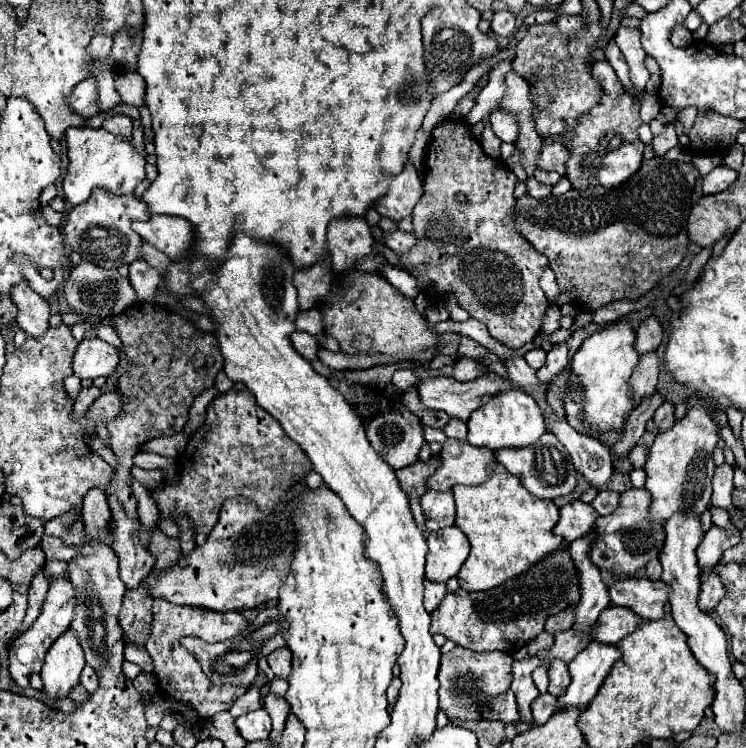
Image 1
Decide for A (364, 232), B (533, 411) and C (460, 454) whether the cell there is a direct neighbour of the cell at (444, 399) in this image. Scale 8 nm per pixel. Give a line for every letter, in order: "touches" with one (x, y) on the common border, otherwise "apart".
A: apart
B: touches (487, 398)
C: apart

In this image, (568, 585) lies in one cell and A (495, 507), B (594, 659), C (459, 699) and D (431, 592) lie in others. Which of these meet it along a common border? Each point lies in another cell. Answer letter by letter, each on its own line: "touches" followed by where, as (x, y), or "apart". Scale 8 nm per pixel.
A: touches (512, 577)
B: apart
C: touches (485, 651)
D: touches (439, 604)

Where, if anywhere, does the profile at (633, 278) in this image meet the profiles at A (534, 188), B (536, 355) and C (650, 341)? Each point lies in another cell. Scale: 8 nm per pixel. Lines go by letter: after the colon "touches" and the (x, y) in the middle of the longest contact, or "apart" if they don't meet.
A: touches (538, 198)
B: apart
C: apart

